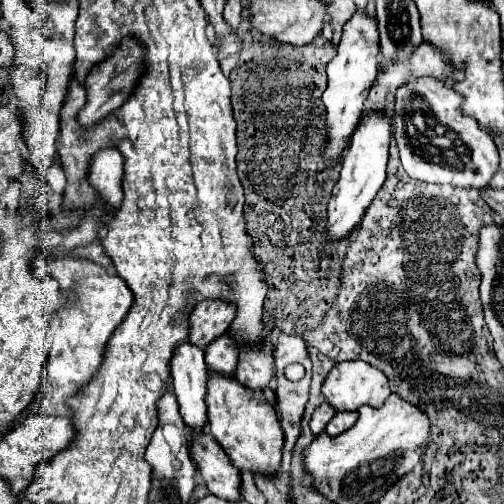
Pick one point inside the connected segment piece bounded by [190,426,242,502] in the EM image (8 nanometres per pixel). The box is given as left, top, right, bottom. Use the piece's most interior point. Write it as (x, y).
(223, 479)

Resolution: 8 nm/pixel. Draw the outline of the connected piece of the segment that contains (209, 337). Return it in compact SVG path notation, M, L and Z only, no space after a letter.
M202 300L190 314L188 342L206 348L212 340L226 334L236 316L236 306L224 300Z

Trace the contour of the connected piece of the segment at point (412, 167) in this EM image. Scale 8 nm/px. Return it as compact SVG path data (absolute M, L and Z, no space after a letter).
M432 76L402 84L396 90L394 112L398 156L408 176L416 180L484 190L488 188L492 174L496 174L498 148L492 136L486 134L474 118L462 116L460 104L462 96L444 88L440 80L432 80Z

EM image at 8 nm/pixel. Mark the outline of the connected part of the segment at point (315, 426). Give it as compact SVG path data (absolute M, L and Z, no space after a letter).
M328 402L320 404L320 406L314 410L314 414L312 414L312 422L310 422L312 432L314 432L314 434L324 432L326 424L332 420L332 416L334 416L334 414L336 414L336 410L334 410L334 408L332 408Z

